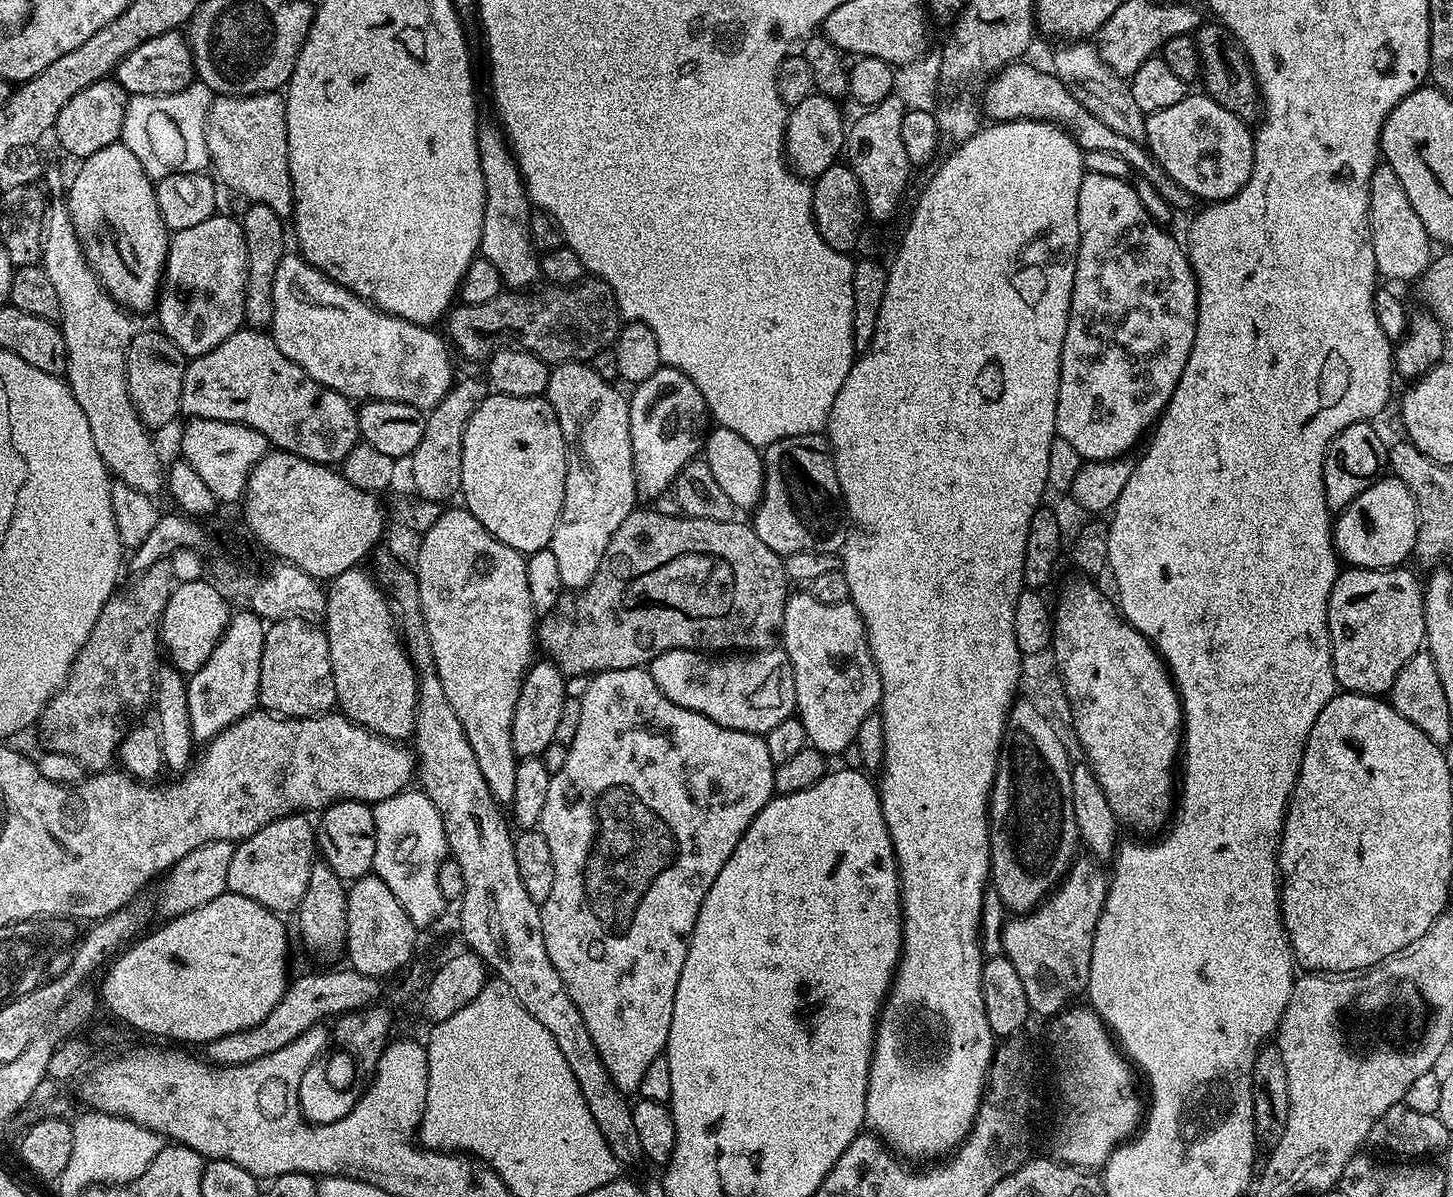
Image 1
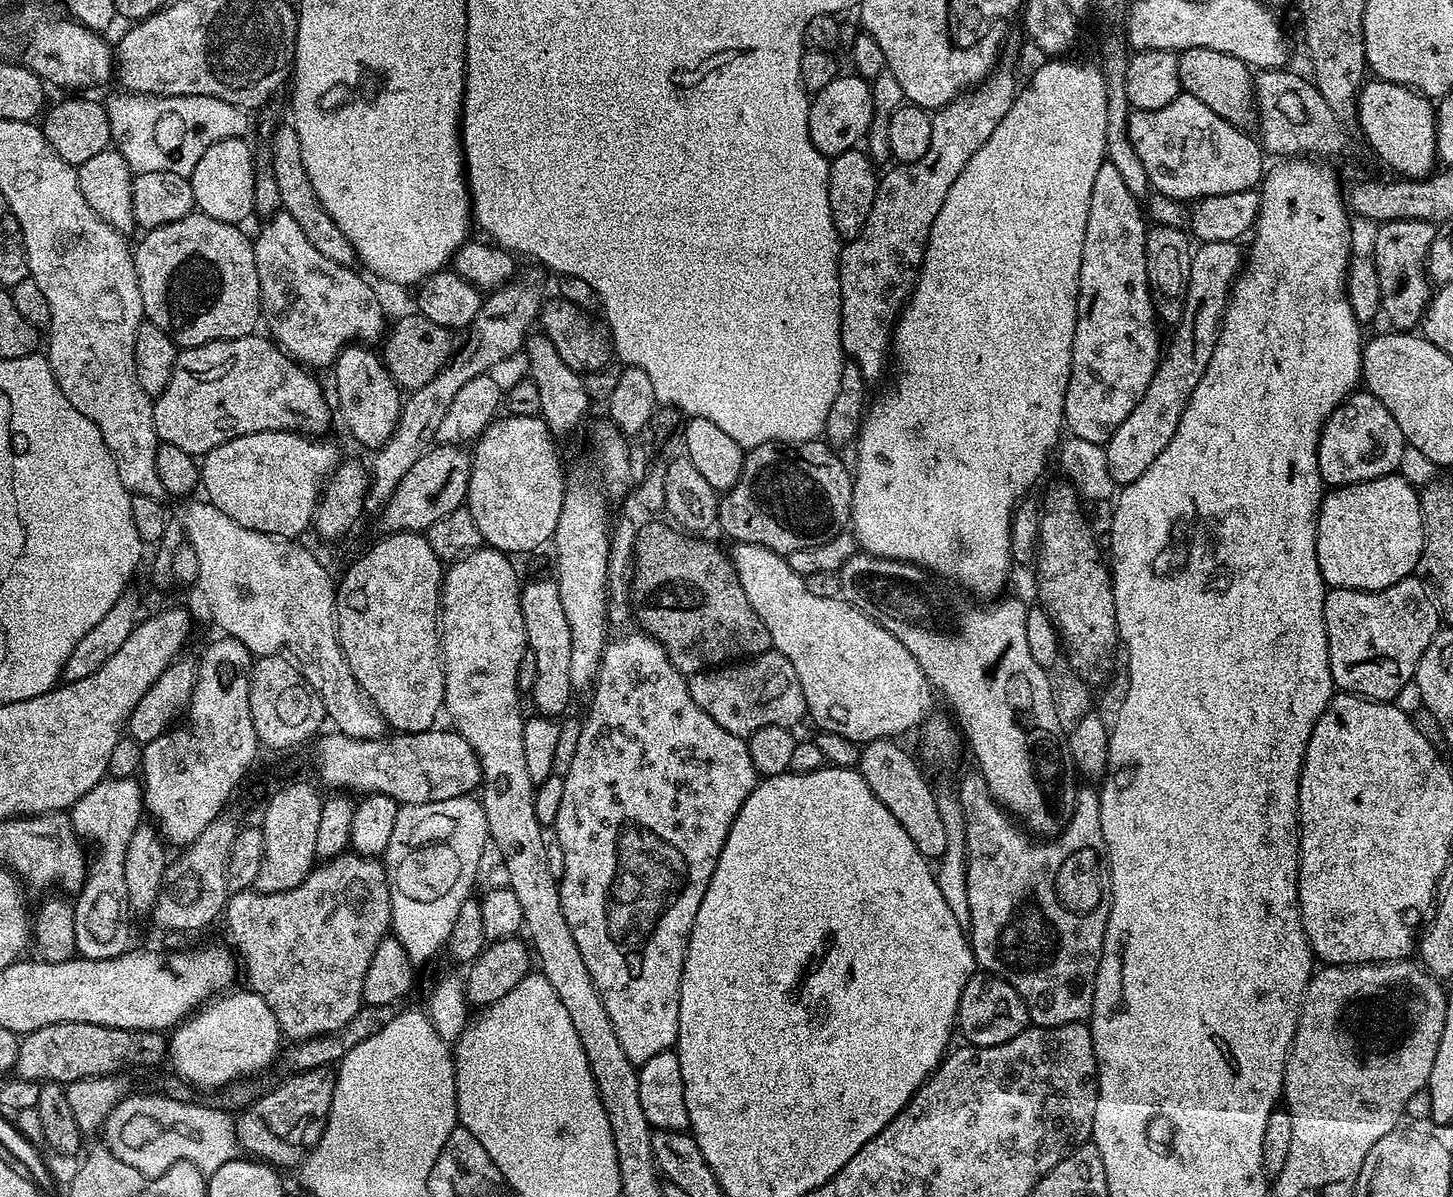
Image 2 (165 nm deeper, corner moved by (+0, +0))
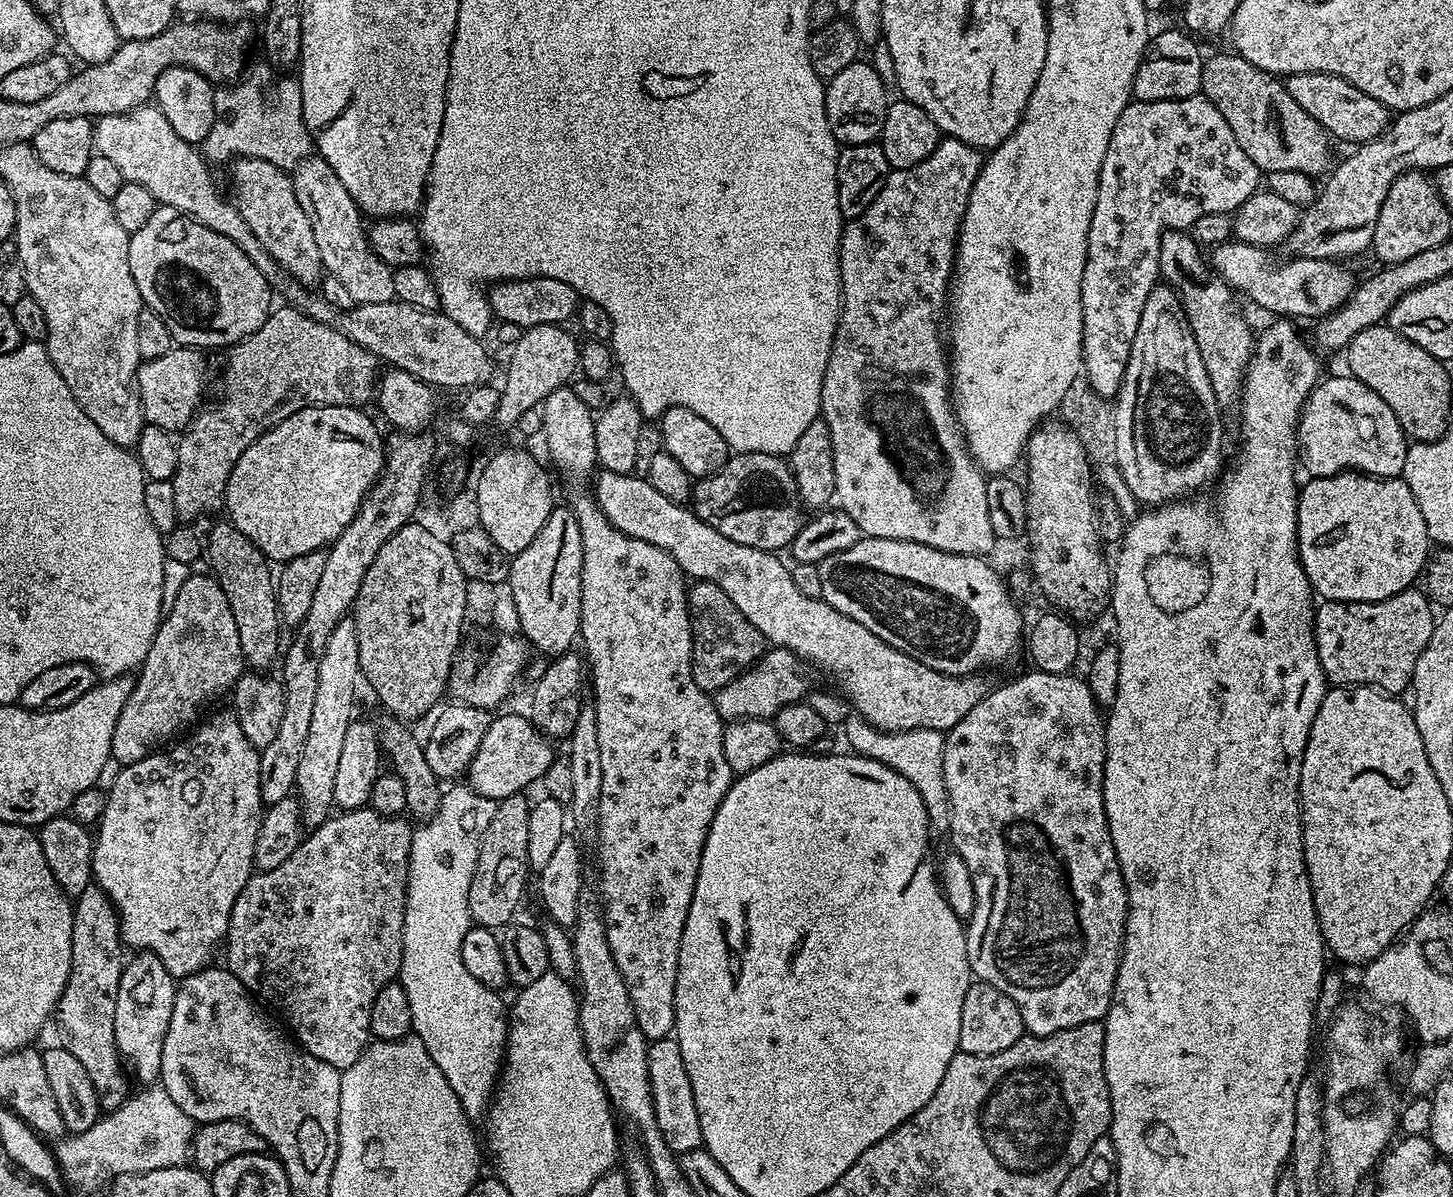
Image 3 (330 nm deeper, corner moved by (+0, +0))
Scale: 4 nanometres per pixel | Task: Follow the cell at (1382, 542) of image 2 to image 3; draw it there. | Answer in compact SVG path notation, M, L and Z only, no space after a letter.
M1351 470L1340 472L1336 476L1318 476L1307 481L1309 484L1299 489L1296 497L1296 549L1300 552L1300 564L1304 567L1304 573L1310 583L1312 583L1315 595L1330 600L1361 600L1362 602L1378 602L1390 598L1399 592L1405 592L1408 588L1417 583L1416 579L1421 579L1426 565L1430 560L1428 548L1430 541L1426 530L1426 518L1422 518L1422 510L1418 510L1418 502L1414 502L1414 494L1411 493L1410 486L1401 478L1373 478L1363 474L1357 474Z

